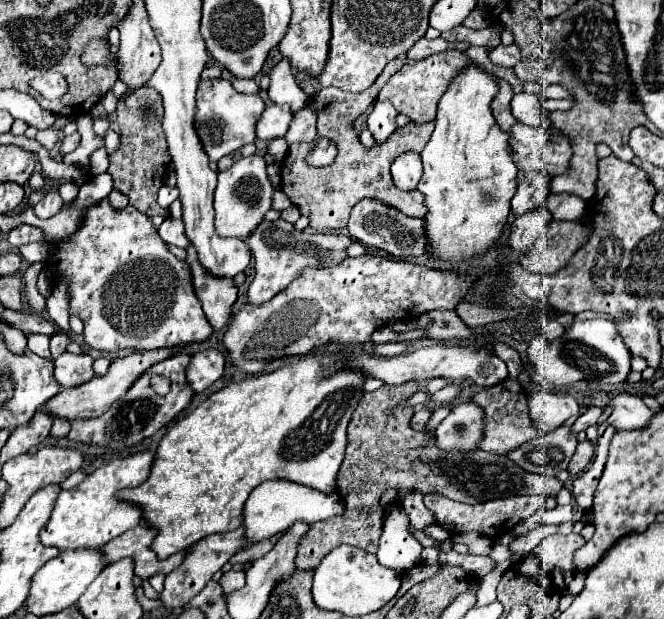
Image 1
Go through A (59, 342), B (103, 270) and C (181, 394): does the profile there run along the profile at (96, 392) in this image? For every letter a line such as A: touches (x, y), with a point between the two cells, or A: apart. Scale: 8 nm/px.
A: apart
B: touches (158, 347)
C: touches (127, 391)

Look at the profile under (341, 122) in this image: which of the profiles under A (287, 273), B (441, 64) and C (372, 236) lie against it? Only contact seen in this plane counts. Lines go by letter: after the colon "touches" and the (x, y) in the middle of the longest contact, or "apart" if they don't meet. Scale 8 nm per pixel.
A: touches (321, 231)
B: touches (388, 78)
C: touches (384, 203)

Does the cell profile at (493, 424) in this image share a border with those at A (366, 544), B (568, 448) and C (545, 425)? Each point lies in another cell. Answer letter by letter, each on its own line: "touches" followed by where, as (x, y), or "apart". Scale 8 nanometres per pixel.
A: touches (491, 452)
B: touches (524, 443)
C: touches (530, 416)

